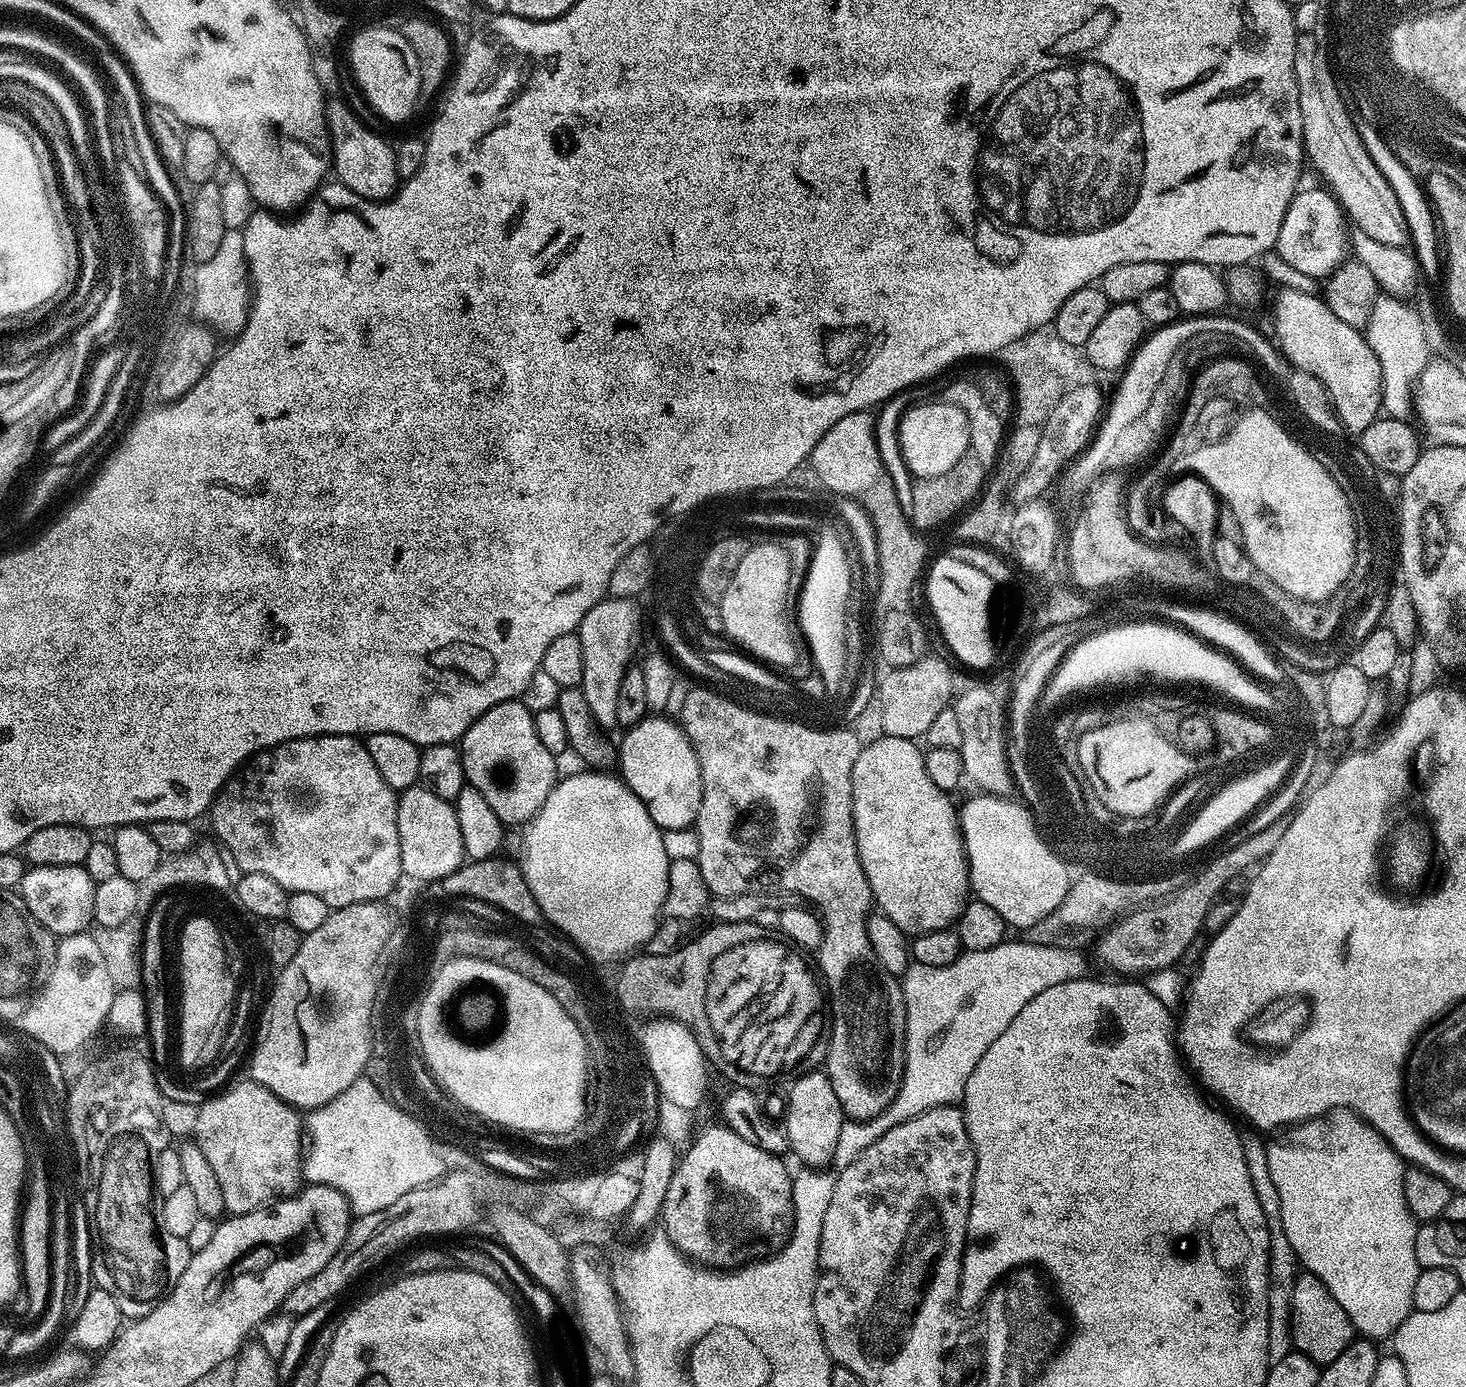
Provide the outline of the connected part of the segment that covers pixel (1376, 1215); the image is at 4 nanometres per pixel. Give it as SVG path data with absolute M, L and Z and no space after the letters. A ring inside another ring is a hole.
M1333 1108L1322 1116L1314 1116L1311 1120L1301 1120L1281 1131L1276 1141L1269 1146L1268 1150L1261 1138L1263 1136L1254 1130L1243 1131L1240 1135L1242 1142L1243 1158L1246 1159L1246 1168L1249 1171L1250 1182L1253 1183L1254 1194L1257 1195L1258 1206L1262 1208L1262 1214L1266 1217L1267 1234L1270 1236L1270 1250L1268 1251L1268 1272L1267 1272L1267 1360L1269 1367L1277 1365L1293 1349L1292 1343L1292 1298L1294 1282L1299 1275L1300 1270L1314 1274L1330 1294L1334 1294L1338 1306L1346 1310L1350 1318L1353 1329L1361 1337L1371 1338L1373 1341L1380 1342L1380 1339L1391 1337L1408 1315L1414 1311L1412 1299L1414 1298L1414 1278L1418 1278L1420 1273L1420 1263L1416 1257L1416 1229L1418 1221L1416 1217L1410 1214L1406 1206L1406 1194L1404 1193L1404 1169L1405 1161L1400 1159L1398 1153L1386 1143L1382 1134L1374 1130L1362 1119L1358 1113L1346 1108ZM1300 1259L1300 1266L1296 1264Z

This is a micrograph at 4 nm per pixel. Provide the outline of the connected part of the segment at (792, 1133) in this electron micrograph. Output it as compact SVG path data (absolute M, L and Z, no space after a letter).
M820 1070L803 1073L793 1084L796 1085L786 1092L786 1135L791 1155L796 1155L804 1166L831 1165L836 1155L838 1134L846 1123L838 1094L834 1094L834 1086L830 1086L827 1075Z

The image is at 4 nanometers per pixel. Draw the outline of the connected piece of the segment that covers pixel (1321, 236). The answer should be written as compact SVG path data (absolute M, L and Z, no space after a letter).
M1323 187L1306 188L1297 191L1290 202L1286 218L1282 218L1282 230L1278 230L1274 251L1302 273L1327 278L1344 263L1350 252L1350 236L1347 231L1344 233L1346 217L1331 192Z

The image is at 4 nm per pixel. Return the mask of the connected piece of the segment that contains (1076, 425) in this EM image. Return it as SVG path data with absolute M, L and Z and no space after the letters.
M1094 382L1076 386L1064 394L1061 401L1051 410L1050 417L1043 426L1036 457L1032 458L1030 466L1024 470L1012 488L1010 496L1017 505L1043 497L1044 491L1052 482L1055 479L1057 481L1061 472L1088 447L1106 408L1106 398L1103 398L1097 386Z

